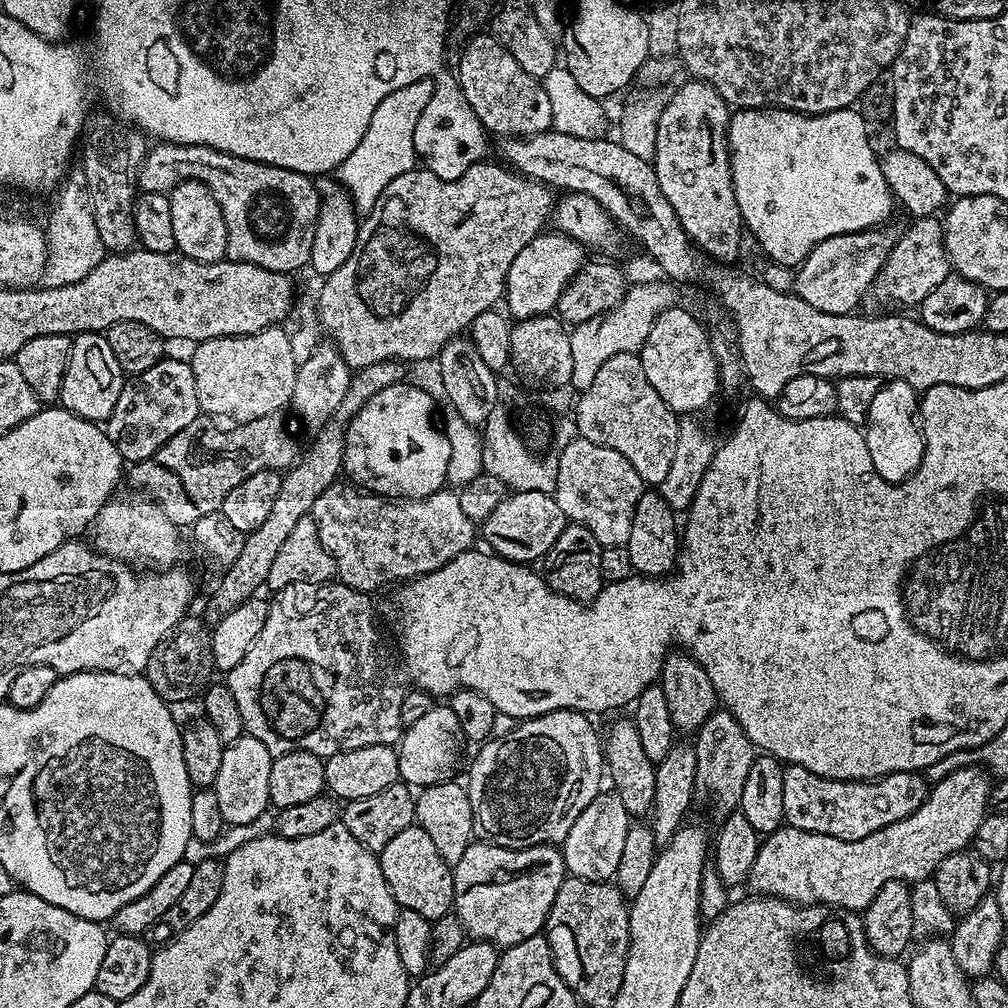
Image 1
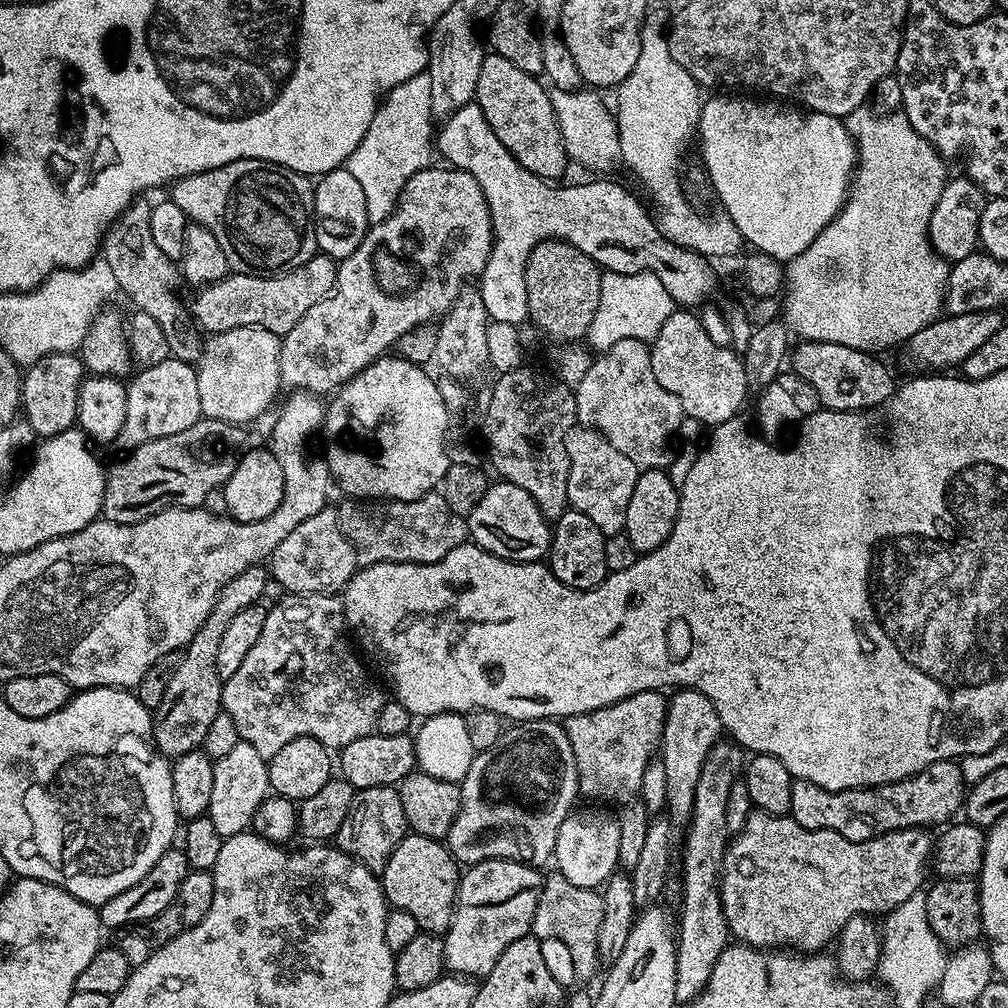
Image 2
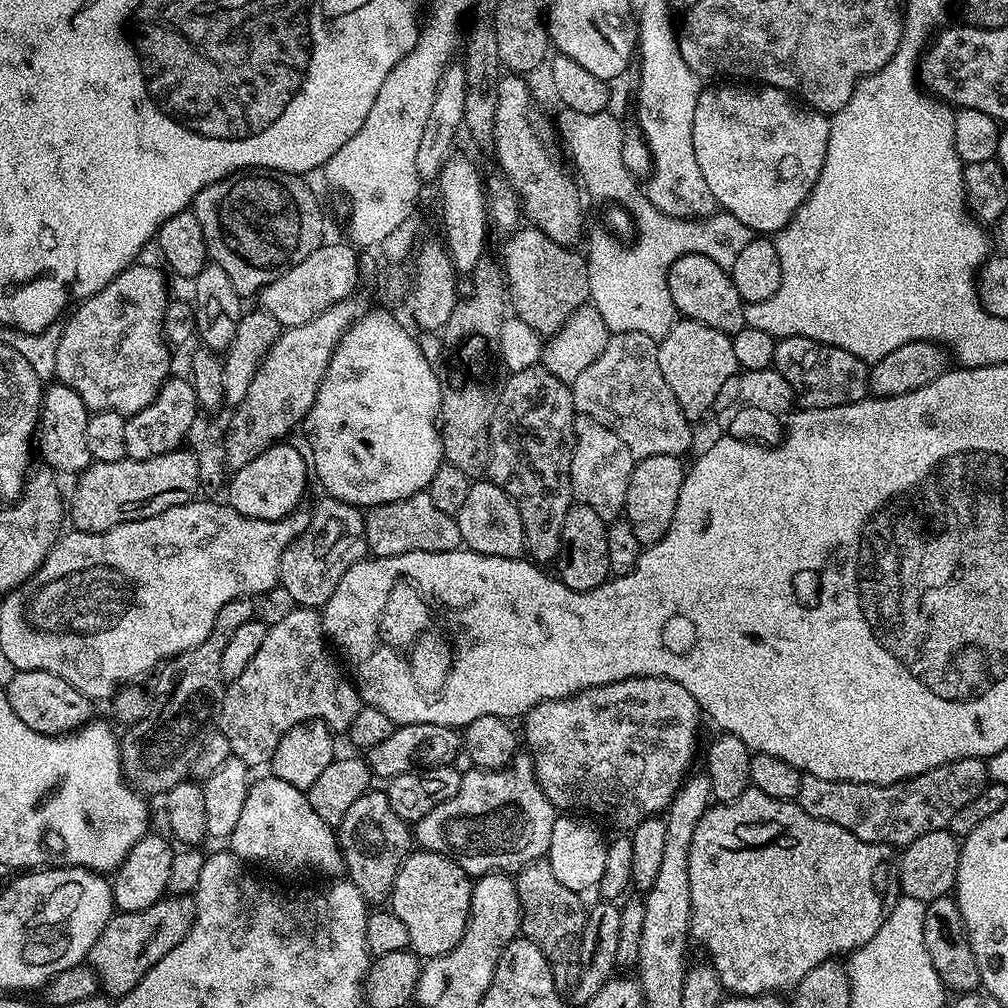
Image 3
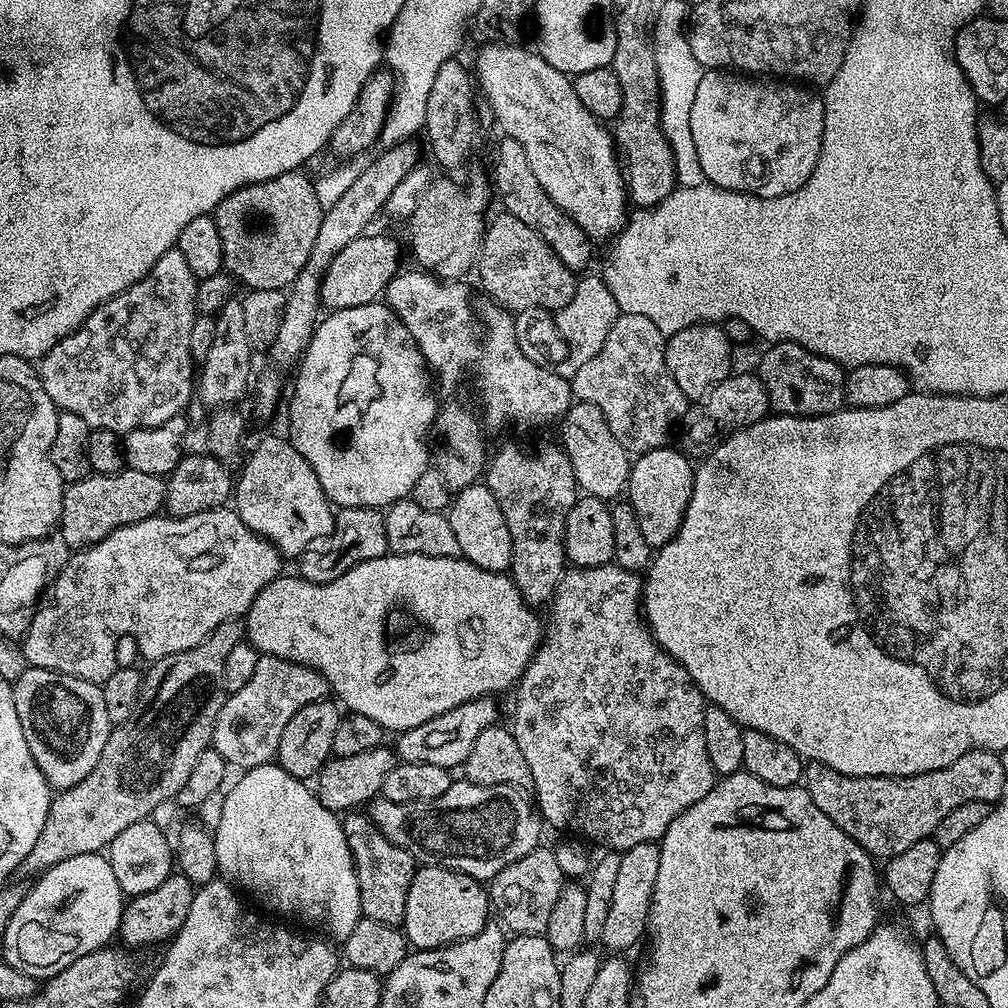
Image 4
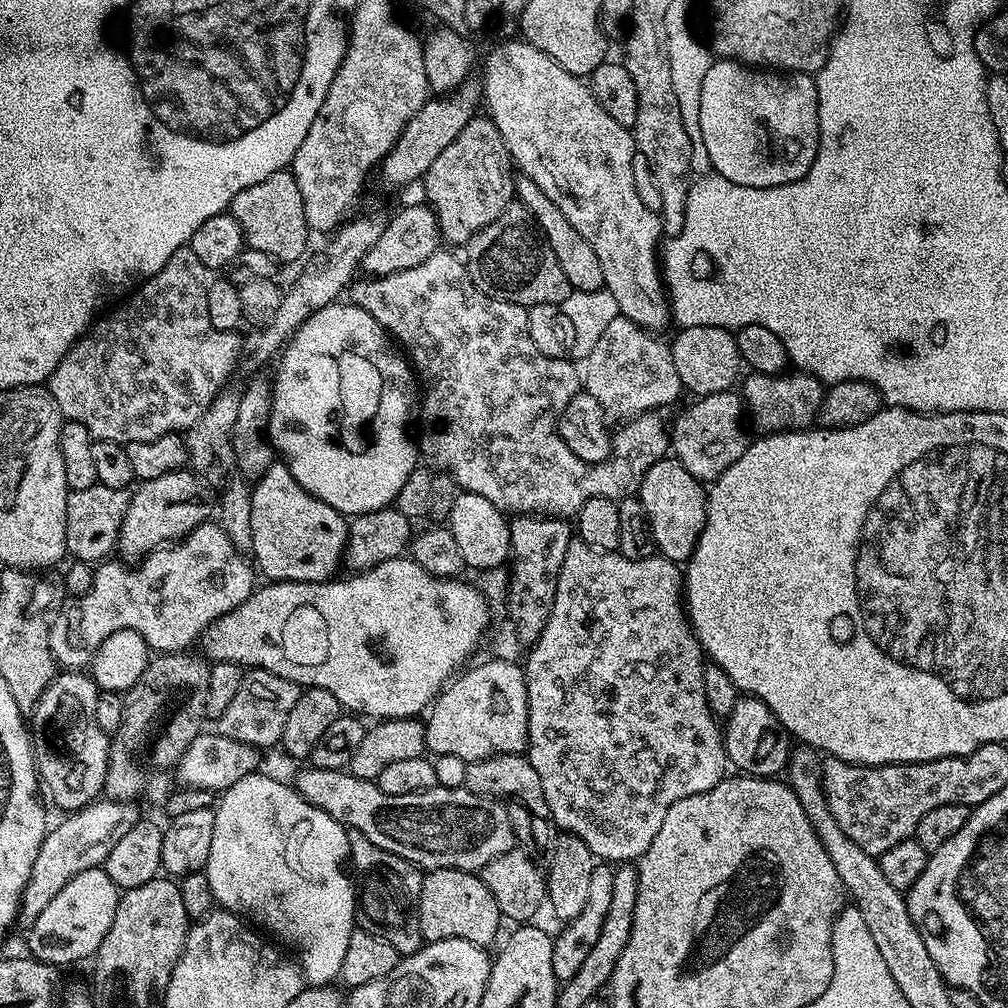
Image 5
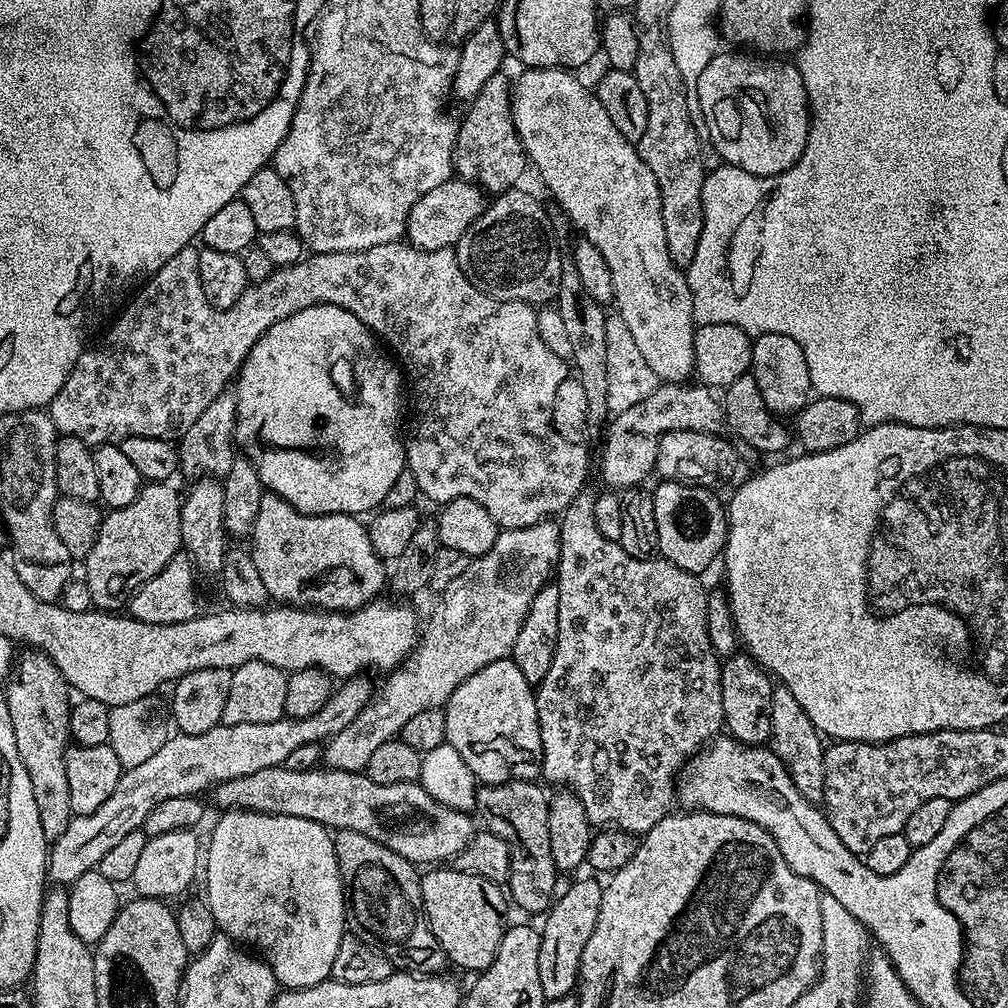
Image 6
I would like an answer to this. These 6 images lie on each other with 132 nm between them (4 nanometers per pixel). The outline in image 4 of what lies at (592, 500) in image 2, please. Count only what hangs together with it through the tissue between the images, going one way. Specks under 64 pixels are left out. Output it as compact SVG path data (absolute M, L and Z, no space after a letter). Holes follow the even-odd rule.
M574 402L560 417L559 428L558 440L570 458L579 491L585 496L593 496L605 502L615 501L619 497L616 495L619 492L621 495L628 487L630 454L622 446L622 442L618 442L614 434L610 434L610 426L606 426L602 410L598 410L598 406L593 404Z

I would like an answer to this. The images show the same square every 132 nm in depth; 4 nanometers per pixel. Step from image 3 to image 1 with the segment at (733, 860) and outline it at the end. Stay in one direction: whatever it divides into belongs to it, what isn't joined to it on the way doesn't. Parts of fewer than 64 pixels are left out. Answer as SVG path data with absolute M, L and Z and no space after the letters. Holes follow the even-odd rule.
M979 766L954 770L929 787L928 797L918 810L914 810L914 814L910 814L910 818L902 818L902 822L890 822L890 826L882 826L882 830L874 830L874 834L866 834L866 838L857 840L810 834L791 826L779 828L761 839L758 858L754 858L747 883L752 884L753 893L777 896L779 900L788 900L792 904L830 904L849 908L851 912L860 912L868 907L874 894L878 894L886 882L903 880L911 886L917 880L927 880L935 873L942 858L965 851L975 841L978 826L982 826L984 817L989 815L992 785L989 773Z

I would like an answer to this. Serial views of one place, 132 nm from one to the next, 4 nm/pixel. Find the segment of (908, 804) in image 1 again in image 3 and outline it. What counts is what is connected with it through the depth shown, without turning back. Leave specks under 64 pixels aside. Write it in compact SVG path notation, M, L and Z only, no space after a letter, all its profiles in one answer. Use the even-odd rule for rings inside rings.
M971 756L893 784L859 784L818 778L806 772L800 777L795 801L806 814L834 822L834 826L850 830L850 834L862 838L862 842L889 844L903 850L914 838L922 838L922 834L930 834L930 830L947 828L950 818L954 818L966 802L978 798L989 783L987 763L979 756Z

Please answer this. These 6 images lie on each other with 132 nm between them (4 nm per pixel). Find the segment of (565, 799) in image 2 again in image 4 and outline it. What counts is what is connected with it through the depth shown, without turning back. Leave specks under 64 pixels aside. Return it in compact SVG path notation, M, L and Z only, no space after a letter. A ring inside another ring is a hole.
M467 779L458 781L442 794L442 798L434 798L430 802L390 802L377 798L367 805L366 815L372 819L374 826L394 842L394 846L402 846L421 865L441 864L444 868L452 868L481 882L490 882L510 862L518 862L522 854L530 854L541 843L540 824L542 817L528 800L523 791L514 786L482 786L471 784Z

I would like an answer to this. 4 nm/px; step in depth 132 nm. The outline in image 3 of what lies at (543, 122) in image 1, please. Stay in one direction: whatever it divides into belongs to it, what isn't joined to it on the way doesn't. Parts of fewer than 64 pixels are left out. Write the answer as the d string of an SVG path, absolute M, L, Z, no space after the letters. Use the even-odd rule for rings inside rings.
M501 75L497 84L498 102L494 115L494 130L490 148L500 159L499 171L520 197L520 206L527 223L542 230L554 242L576 246L585 235L584 204L580 201L582 188L577 177L552 157L532 109L532 92L523 75Z

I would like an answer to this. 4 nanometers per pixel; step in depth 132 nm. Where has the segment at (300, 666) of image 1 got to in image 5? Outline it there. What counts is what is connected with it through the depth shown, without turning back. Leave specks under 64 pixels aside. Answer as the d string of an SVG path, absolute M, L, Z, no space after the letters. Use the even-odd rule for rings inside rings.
M264 668L245 671L238 694L234 694L230 706L226 706L215 721L215 731L257 750L275 749L282 738L282 726L286 726L286 718L290 710L294 710L294 702L298 702L301 691L301 685L278 678L278 674L270 674Z

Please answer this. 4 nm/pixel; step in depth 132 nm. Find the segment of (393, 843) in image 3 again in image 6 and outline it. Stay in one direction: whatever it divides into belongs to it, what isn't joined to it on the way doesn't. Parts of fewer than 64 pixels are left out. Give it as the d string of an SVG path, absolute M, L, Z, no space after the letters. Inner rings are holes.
M339 830L333 835L334 854L338 858L340 881L344 884L346 901L346 928L351 935L362 942L374 946L386 958L390 958L393 969L413 974L440 974L445 970L446 957L442 946L438 946L438 938L428 925L424 916L424 903L420 889L421 873L411 860L402 858L402 854L394 854L386 846L374 842L374 838L366 838L366 834L358 834L358 830Z

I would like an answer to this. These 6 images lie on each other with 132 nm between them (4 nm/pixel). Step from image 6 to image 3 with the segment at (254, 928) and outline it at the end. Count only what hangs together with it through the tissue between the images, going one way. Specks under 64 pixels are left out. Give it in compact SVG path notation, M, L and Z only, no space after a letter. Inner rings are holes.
M265 774L257 784L255 781L249 787L238 826L234 826L230 837L230 850L249 865L265 864L276 872L283 868L309 868L336 878L344 866L333 825L322 822L322 818L314 814L314 806L310 806L301 789L271 774Z

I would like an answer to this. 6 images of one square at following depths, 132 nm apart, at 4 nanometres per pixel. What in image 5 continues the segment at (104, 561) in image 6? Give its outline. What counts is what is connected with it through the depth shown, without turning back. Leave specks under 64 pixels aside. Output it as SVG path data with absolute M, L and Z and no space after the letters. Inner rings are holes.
M181 470L162 474L162 478L143 481L139 485L137 492L131 493L132 501L126 510L126 518L122 518L122 530L116 543L118 556L124 562L139 562L144 557L155 552L158 548L163 548L177 540L182 540L189 536L202 523L209 519L208 516L214 512L214 492L211 487L201 477L191 470Z

